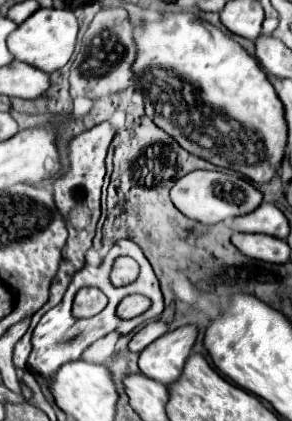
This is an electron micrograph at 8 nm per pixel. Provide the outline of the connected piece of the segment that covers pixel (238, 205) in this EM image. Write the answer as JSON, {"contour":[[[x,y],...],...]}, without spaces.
{"contour":[[[195,171],[187,173],[173,185],[171,201],[189,219],[201,221],[205,225],[215,225],[229,217],[251,213],[263,201],[263,193],[233,171]]]}

